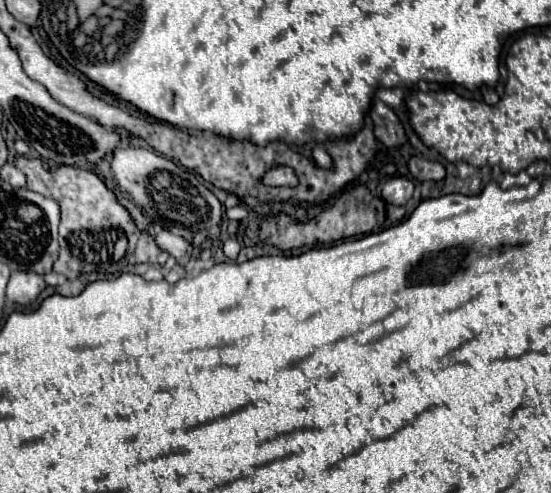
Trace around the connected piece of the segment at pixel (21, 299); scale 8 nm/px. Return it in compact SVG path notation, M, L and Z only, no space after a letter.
M12 272L6 288L6 298L16 304L30 304L44 288L44 276L36 272Z

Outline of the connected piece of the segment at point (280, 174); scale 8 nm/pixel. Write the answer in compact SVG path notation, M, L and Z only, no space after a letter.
M272 166L266 170L266 174L260 178L264 186L298 186L298 176L290 166Z

